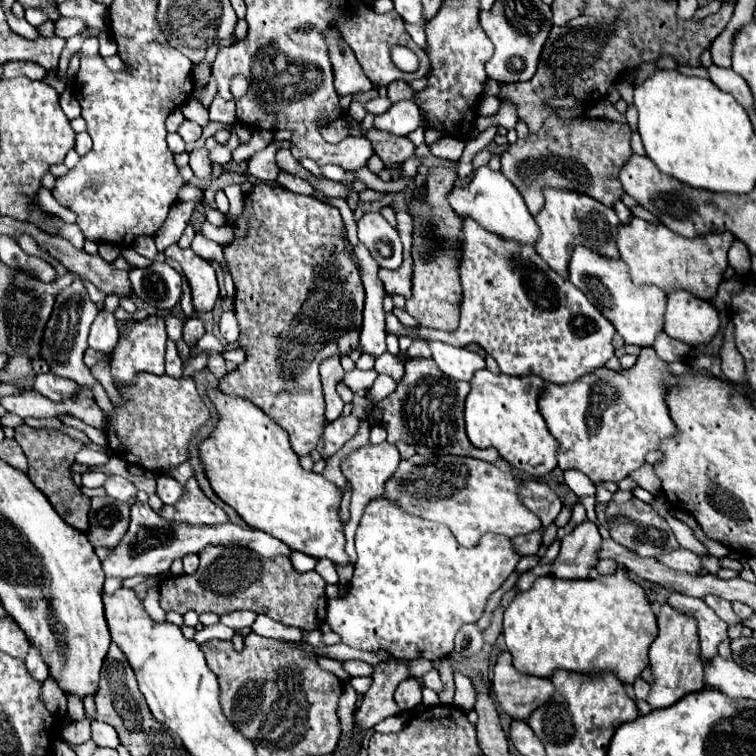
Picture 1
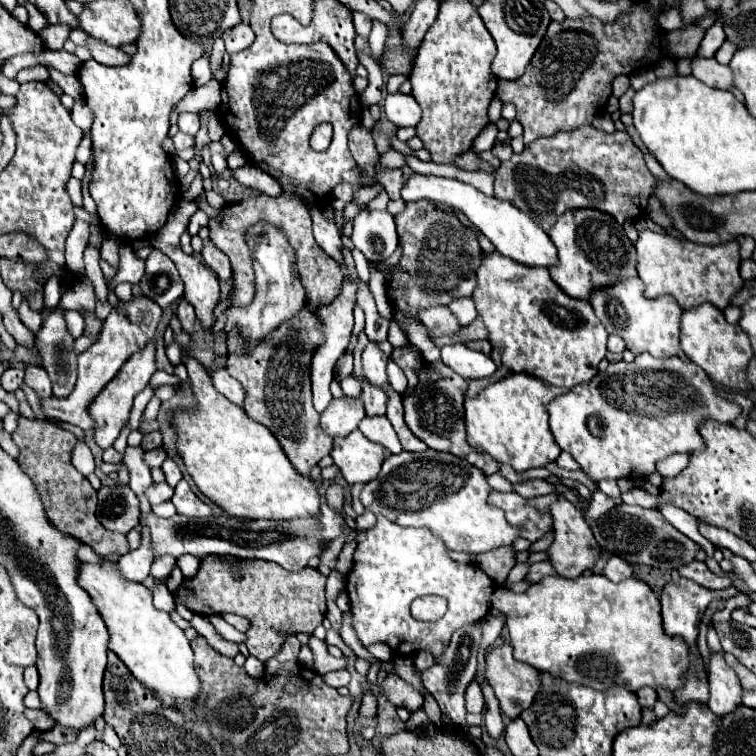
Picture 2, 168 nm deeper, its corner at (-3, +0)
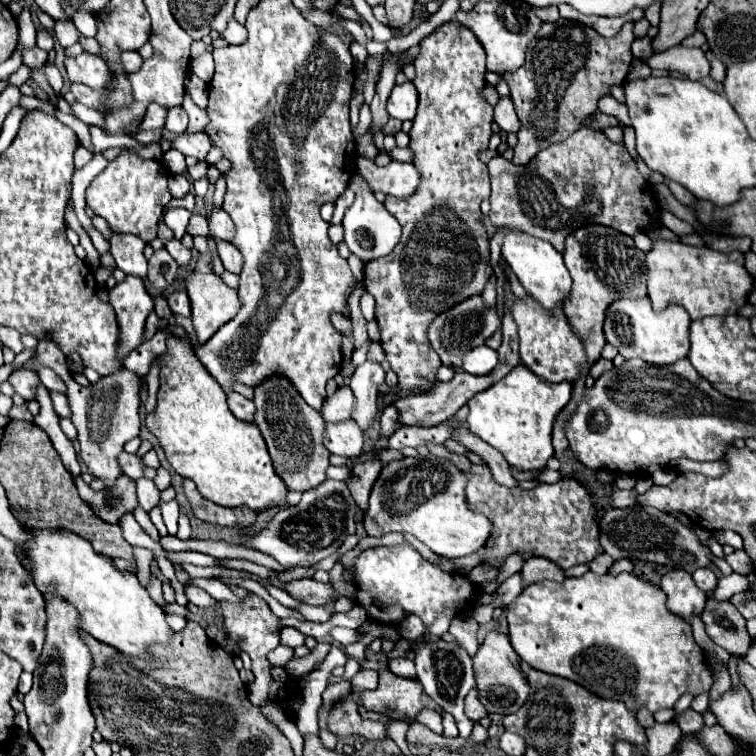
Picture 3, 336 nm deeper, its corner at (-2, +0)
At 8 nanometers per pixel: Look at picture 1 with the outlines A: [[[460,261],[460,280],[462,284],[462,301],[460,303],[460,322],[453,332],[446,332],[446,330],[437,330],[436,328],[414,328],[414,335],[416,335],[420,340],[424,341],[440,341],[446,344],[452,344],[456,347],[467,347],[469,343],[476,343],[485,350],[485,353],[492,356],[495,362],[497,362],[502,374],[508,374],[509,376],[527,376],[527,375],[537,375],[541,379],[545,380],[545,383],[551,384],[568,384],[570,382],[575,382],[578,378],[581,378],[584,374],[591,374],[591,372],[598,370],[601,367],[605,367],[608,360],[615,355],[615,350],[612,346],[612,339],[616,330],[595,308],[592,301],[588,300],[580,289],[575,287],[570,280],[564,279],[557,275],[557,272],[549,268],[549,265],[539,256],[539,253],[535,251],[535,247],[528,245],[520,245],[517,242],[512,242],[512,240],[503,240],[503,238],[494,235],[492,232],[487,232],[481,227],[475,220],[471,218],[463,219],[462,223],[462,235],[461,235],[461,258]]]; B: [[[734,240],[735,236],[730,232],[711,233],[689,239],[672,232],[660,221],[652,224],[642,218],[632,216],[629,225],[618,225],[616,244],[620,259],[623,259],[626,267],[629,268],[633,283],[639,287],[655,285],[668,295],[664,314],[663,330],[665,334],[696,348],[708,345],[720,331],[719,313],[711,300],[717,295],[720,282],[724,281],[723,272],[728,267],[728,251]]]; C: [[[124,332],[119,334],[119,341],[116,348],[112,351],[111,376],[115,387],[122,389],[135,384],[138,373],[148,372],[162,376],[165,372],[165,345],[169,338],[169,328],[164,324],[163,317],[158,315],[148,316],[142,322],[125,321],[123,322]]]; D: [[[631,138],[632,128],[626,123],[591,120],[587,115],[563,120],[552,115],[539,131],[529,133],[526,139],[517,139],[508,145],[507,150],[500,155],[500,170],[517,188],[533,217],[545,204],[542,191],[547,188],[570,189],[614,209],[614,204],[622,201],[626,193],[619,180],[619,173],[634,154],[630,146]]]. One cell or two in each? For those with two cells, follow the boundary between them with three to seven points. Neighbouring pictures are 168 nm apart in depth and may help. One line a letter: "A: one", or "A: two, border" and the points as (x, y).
A: one
B: two, border (667, 294), (677, 289), (684, 289), (710, 301)
C: one
D: one

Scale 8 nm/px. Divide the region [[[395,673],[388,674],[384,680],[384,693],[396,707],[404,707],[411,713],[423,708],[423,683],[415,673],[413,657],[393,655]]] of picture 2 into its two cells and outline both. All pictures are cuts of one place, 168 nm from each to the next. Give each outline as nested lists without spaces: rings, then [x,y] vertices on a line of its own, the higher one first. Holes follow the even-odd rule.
[[[393,655],[393,662],[395,663],[395,673],[397,673],[402,679],[410,681],[420,693],[424,694],[425,688],[423,688],[423,683],[421,683],[420,677],[415,673],[413,657]]]
[[[389,673],[386,676],[383,690],[391,704],[396,707],[404,707],[411,713],[423,708],[423,693],[397,673]]]

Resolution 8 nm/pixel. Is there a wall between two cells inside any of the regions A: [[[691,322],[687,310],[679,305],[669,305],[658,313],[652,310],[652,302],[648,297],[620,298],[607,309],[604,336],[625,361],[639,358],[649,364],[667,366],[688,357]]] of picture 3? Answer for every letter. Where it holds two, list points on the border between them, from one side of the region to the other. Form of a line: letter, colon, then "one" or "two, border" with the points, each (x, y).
A: one

